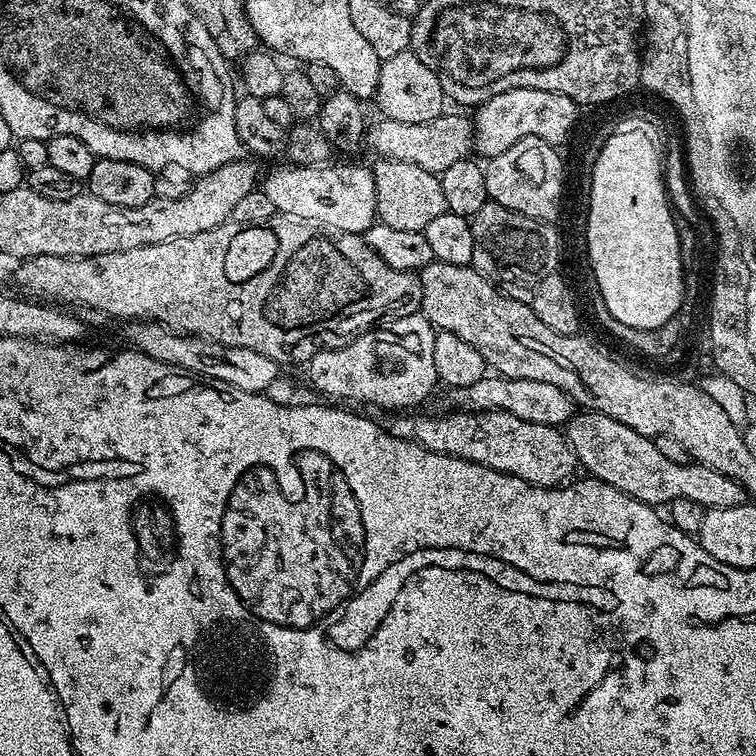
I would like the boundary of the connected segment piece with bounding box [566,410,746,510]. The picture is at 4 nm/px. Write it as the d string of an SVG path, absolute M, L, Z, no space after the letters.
M577 411L566 425L566 435L579 467L585 468L591 479L606 482L643 504L667 506L674 498L690 498L707 510L745 503L744 487L737 480L705 464L679 464L656 445L659 443L653 437L638 434L638 430L630 430L630 426L622 426L601 412Z

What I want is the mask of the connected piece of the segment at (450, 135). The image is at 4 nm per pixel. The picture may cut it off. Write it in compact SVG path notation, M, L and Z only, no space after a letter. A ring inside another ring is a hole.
M441 114L438 118L430 118L430 122L394 122L383 118L377 119L377 124L367 125L366 144L368 142L377 152L377 157L398 162L414 162L414 166L422 166L422 170L439 174L446 170L446 166L454 166L454 162L465 159L474 148L471 119L467 115L448 115Z

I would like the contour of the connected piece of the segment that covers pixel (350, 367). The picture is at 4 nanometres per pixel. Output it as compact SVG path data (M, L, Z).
M423 314L397 316L339 346L321 347L306 365L308 380L322 395L334 396L338 402L357 400L380 408L412 408L438 384L434 370L436 334L437 329Z

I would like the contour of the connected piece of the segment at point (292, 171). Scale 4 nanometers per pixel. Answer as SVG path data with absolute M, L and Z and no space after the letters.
M344 164L341 168L329 166L287 166L276 168L268 177L263 177L262 190L270 202L274 202L277 213L281 216L293 216L299 220L311 220L314 224L322 224L325 228L337 228L339 232L355 232L362 234L374 223L377 223L376 195L374 194L374 178L371 167L359 168L356 164Z

